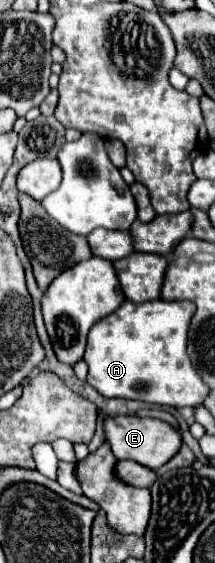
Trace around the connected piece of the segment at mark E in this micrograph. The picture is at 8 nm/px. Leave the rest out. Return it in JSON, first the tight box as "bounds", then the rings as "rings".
{"bounds":[103,415,181,471],"rings":[[[107,415],[103,419],[105,441],[111,445],[111,451],[117,459],[133,459],[153,471],[165,465],[181,447],[181,435],[165,421],[151,417],[135,417],[135,415]]]}

